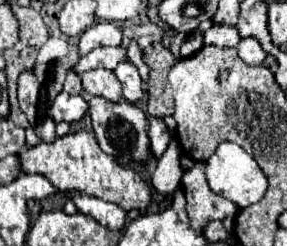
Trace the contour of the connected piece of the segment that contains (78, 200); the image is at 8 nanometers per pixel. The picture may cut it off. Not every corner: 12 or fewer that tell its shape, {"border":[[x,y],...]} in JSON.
{"border":[[78,191],[66,193],[80,213],[106,229],[124,229],[126,211]]}

